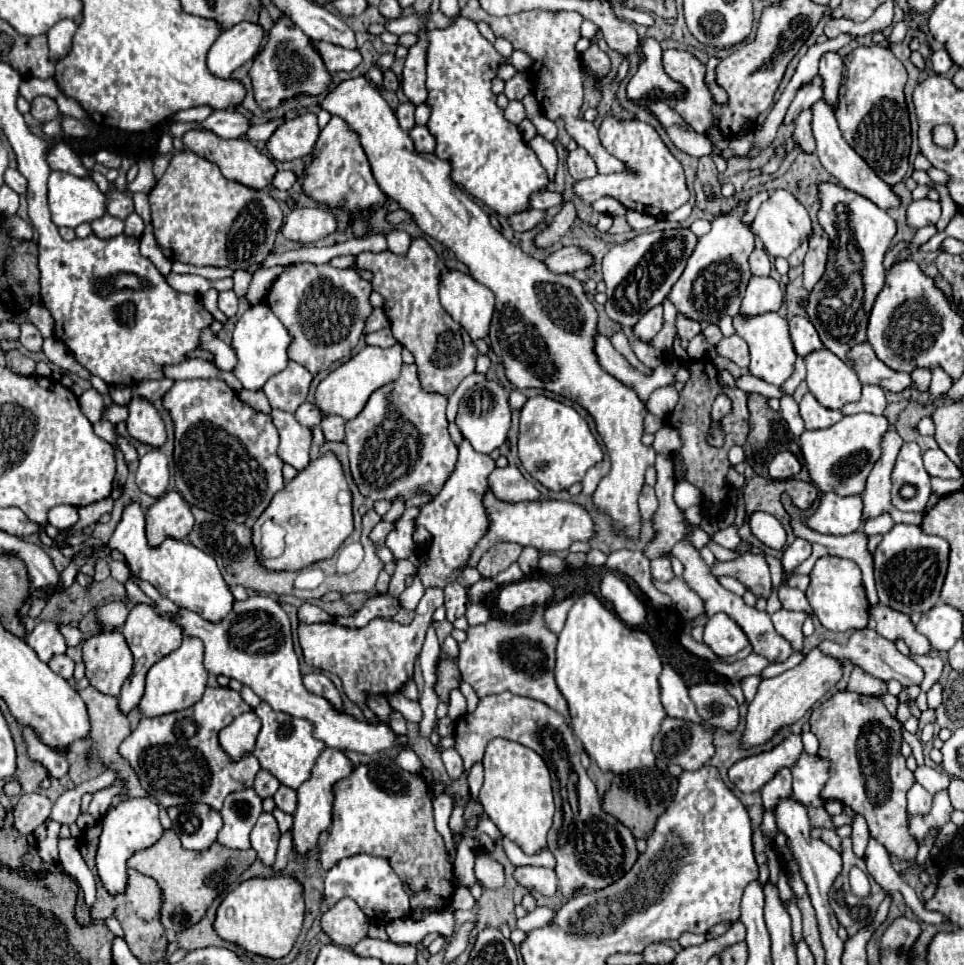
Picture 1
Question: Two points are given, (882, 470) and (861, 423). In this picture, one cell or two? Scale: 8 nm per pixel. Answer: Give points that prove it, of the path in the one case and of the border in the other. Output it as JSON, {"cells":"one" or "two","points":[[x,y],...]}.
{"cells":"two","points":[[861,495],[866,479],[875,467],[877,460],[881,457],[881,442],[884,441],[884,435],[889,430],[892,430],[893,427]]}

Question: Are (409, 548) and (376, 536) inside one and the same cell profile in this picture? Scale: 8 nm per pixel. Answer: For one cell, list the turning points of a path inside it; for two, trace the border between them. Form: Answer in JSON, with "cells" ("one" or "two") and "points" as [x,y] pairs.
{"cells":"two","points":[[384,544],[386,542],[386,539],[388,538],[388,535],[392,533],[392,531],[395,529],[394,522]]}

